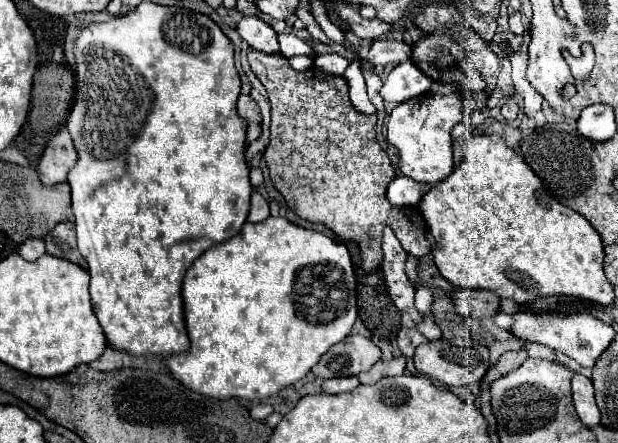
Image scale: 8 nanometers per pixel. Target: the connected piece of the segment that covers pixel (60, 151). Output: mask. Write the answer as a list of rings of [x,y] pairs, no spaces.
[[[65,127],[59,129],[59,133],[49,141],[47,149],[43,151],[43,157],[39,159],[39,179],[45,185],[65,183],[69,169],[73,169],[77,163],[77,149],[73,145],[73,139]]]

